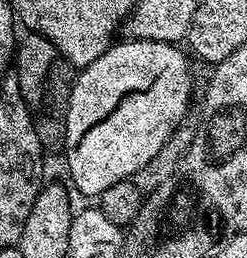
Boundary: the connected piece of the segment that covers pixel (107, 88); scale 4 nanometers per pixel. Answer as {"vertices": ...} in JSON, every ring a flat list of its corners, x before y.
{"vertices":[[131,39,127,43,116,42,97,61,93,61,88,67,82,68,78,72,75,84,73,85,73,97,69,101,69,117,67,118,67,145,65,156,67,155,67,171,71,174,71,179,75,182,75,187,83,195,97,197,109,185,113,185,122,179,131,179,137,169,141,169,165,145,165,141,175,132,176,127,184,122,187,115,187,102,191,99,191,67,187,64,187,59,178,50,174,43,158,43,152,39]]}

